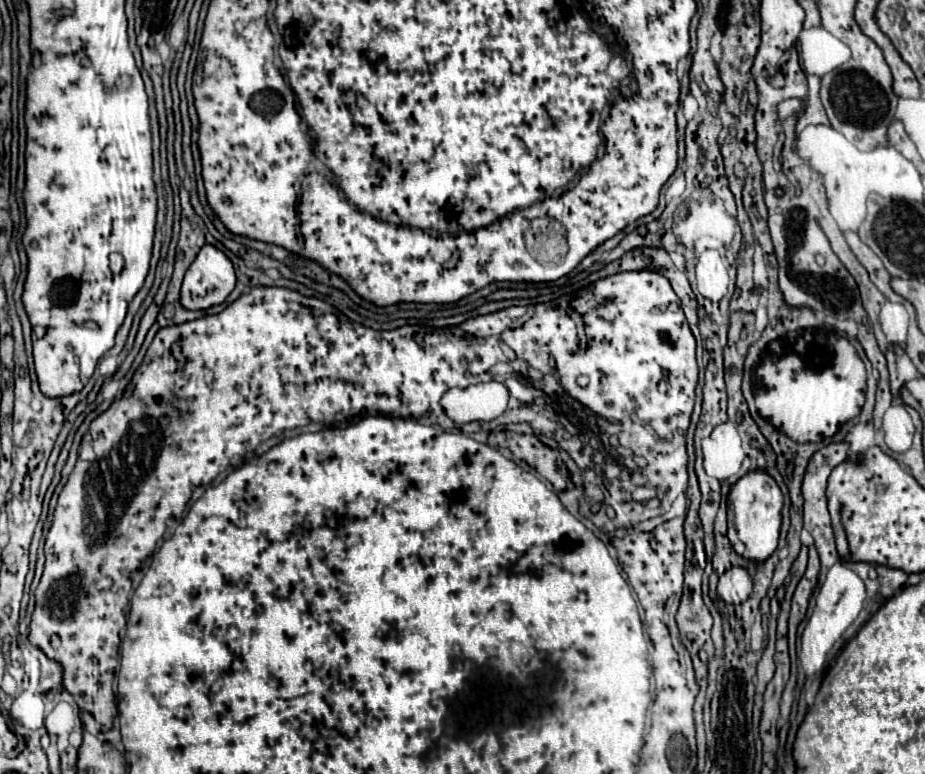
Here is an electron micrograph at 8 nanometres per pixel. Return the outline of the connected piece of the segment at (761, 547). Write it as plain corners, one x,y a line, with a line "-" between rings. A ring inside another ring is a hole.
754,470
740,478
730,492
730,512
728,512
728,538
734,550
756,564
768,560
776,546
780,534
780,512
782,512
782,492
778,484
766,472

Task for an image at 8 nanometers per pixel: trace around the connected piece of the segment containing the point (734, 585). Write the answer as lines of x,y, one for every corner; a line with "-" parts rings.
730,568
718,580
718,598
726,604
740,604
752,592
752,580
744,568

